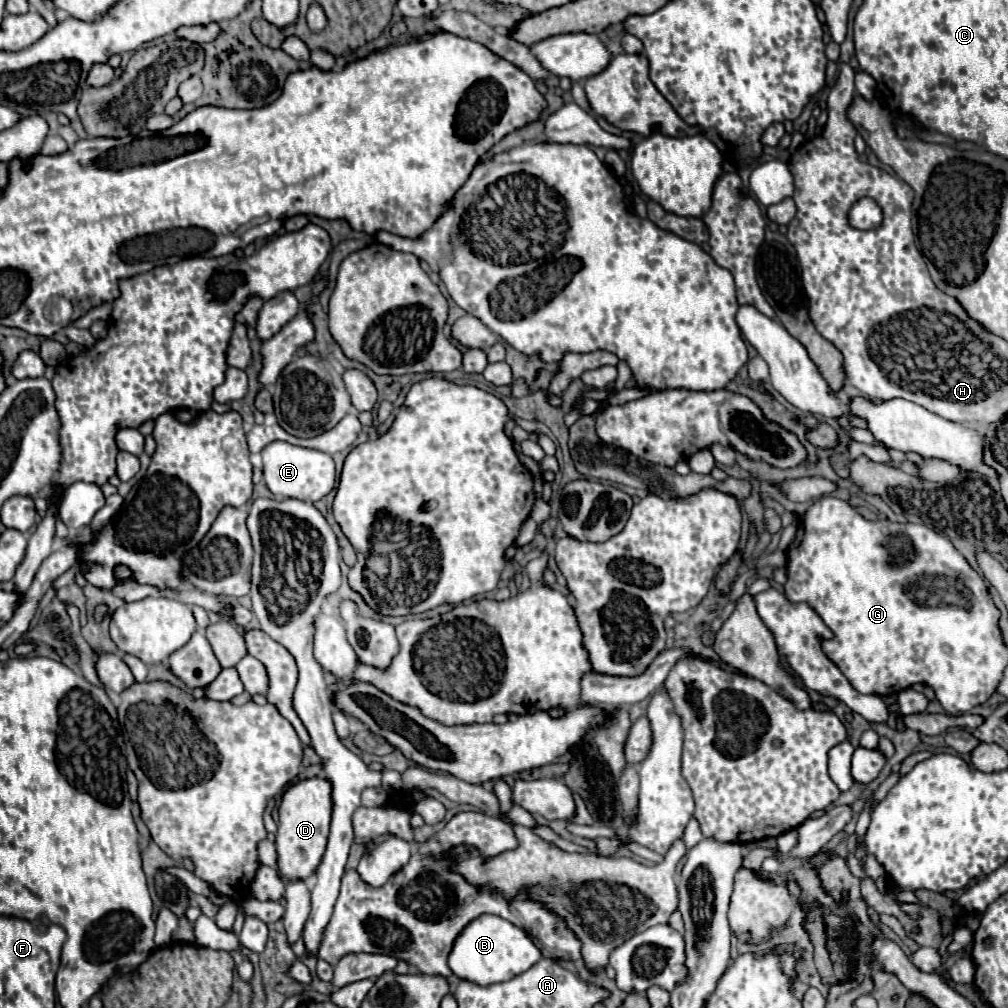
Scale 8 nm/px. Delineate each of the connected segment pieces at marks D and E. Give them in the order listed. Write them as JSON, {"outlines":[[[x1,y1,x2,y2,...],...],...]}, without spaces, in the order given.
{"outlines":[[[312,777,290,785,278,807,280,823,276,833,278,871,284,879,308,879,314,875,328,839,330,815,332,815,332,785,322,777]],[[274,441,272,445,264,447,262,459,264,459,264,481,274,495,314,503,326,497,334,489,336,471,334,471,334,461,328,453,296,447,284,441]]]}

